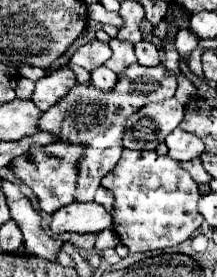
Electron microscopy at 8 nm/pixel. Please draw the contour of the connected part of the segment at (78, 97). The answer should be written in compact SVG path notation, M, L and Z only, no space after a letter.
M132 64L118 74L118 82L110 92L102 92L92 84L76 84L56 106L42 112L38 130L54 134L60 142L80 144L84 152L78 160L78 188L74 202L92 202L94 192L100 188L100 180L116 166L122 154L124 122L130 114L150 102L162 102L176 92L176 74L164 66L140 66Z

